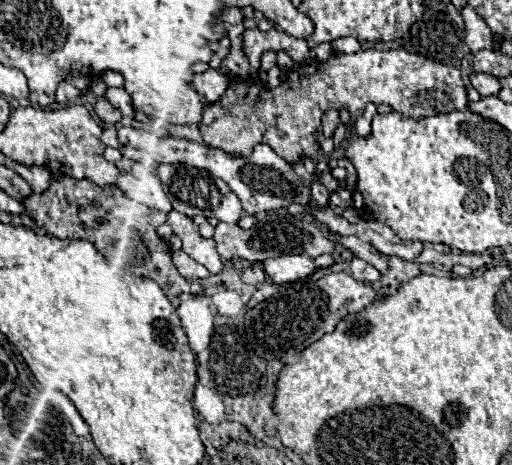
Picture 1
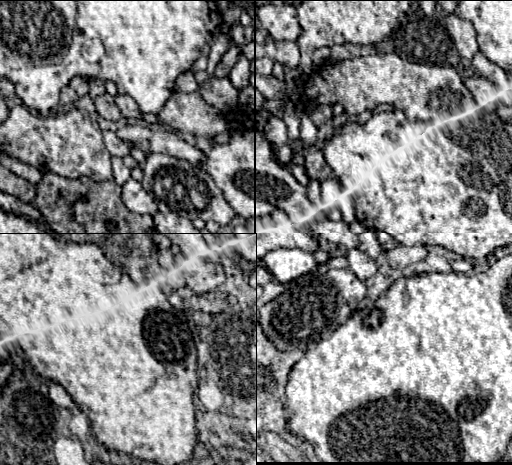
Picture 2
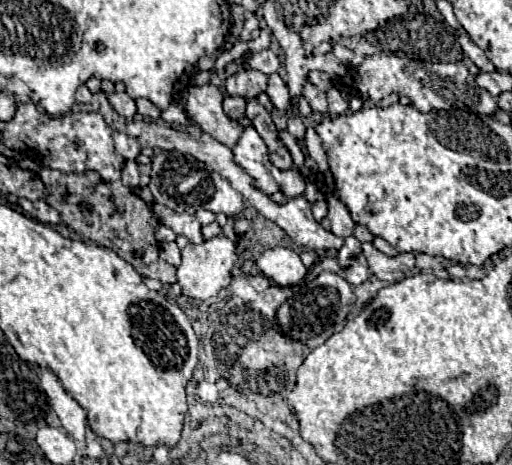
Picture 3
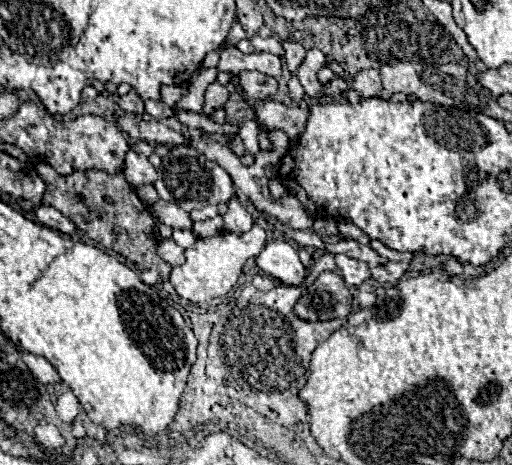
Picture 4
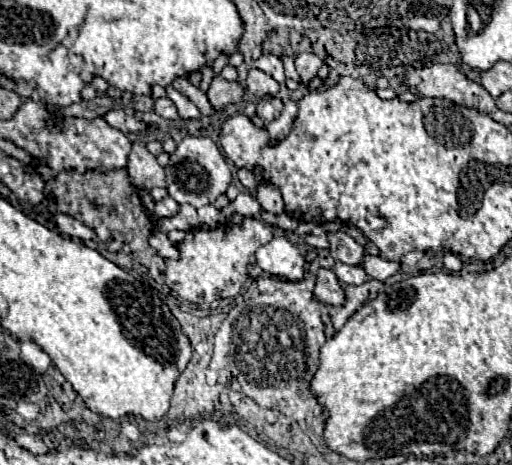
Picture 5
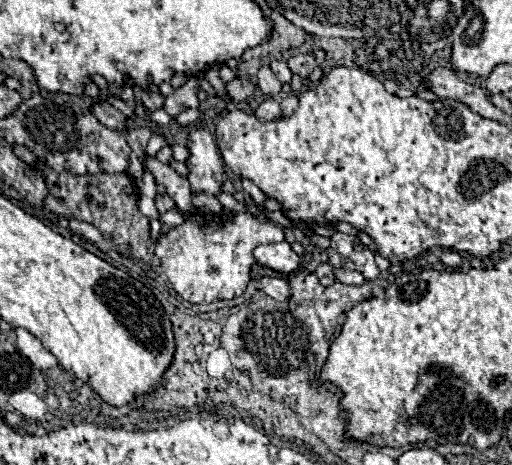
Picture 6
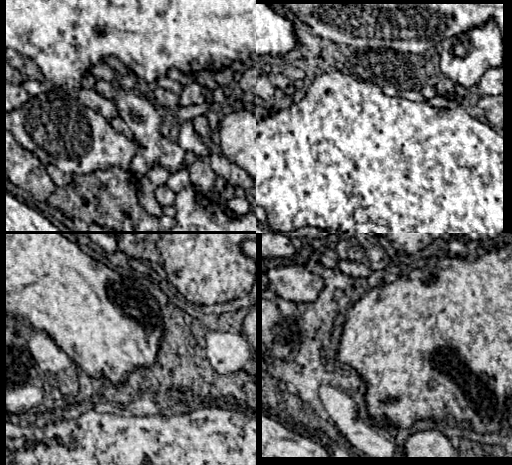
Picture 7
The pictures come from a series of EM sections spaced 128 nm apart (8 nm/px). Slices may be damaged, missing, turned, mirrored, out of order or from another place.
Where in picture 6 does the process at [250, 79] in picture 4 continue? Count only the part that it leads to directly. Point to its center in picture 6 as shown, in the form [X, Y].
[270, 85]

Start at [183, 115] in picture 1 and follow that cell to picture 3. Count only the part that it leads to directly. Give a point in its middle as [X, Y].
[204, 105]

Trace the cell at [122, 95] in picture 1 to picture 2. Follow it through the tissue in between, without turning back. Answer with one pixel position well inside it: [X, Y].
[127, 106]

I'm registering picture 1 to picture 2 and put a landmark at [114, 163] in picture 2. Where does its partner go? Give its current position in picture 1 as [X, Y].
[120, 163]

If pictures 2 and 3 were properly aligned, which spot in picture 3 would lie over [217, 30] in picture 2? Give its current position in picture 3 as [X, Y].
[224, 27]

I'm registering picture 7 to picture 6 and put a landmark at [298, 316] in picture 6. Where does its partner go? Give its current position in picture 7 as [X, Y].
[303, 308]

